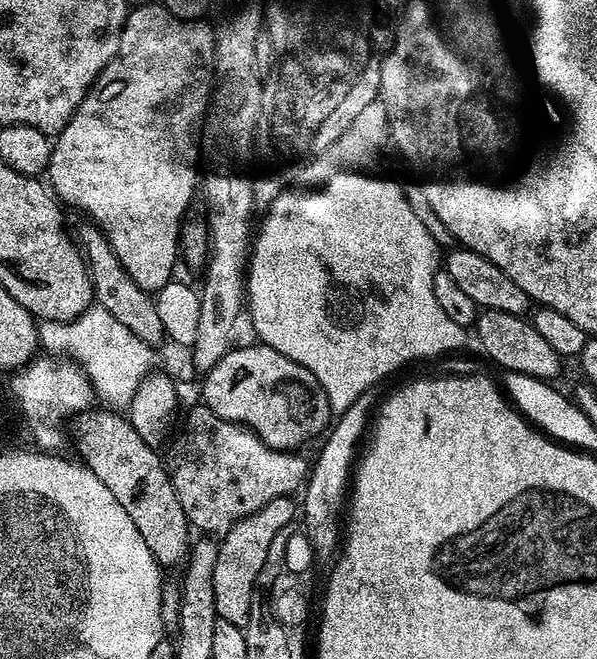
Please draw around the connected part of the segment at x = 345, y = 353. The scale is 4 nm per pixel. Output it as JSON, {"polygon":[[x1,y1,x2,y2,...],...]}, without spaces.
{"polygon":[[379,102,366,106,354,122,322,154,313,156,299,169,298,177,308,188,292,188,281,191,278,199,268,205,264,225,259,225,254,236,254,243,250,248,250,263,246,269,246,312,252,315,252,328,257,332,259,343,278,350,298,364,304,366,318,380,328,399,333,413,339,414,346,411,356,398,362,393,375,389,379,380,387,378,391,372,399,370,403,364,411,360,424,360,427,356,440,356,443,352,456,352,464,344,465,329,454,326,442,310,438,310,438,301,434,299,434,278,438,271,436,265,436,240,428,233,426,225,420,221,418,213,412,209,410,201,404,197,404,192,388,176,379,176,376,167,380,164,380,151,383,150,388,135,388,119,386,110]]}

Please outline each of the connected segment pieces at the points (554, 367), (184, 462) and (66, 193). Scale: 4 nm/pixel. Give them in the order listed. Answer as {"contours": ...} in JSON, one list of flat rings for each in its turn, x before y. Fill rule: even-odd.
{"contours":[[[484,310,477,315,474,333,480,339,480,348,505,373,517,372,530,378,552,382,560,372,562,358,549,342,535,329,533,321,524,316,502,314,502,310]],[[206,406,192,408,184,420,184,429,175,433,174,439,167,445,166,467,168,477,174,486,174,494,178,494,178,502,182,502,182,510,186,514,189,525,196,528,197,533,207,534,212,538,223,537,237,522,262,510,266,502,274,502,274,498,291,497,292,492,299,493,305,487,309,477,310,464,300,457,299,451,279,452,267,448,259,438,244,427,243,424,232,424,228,420,218,418]],[[159,3,144,4,141,8,133,7,124,19,124,28,120,31,120,45,114,58,98,74,92,83,91,90,78,106,78,110,70,118,70,122,55,137,52,145,52,157,48,163,46,184,53,196,61,205,69,204,80,212,85,212,87,219,100,229,108,247,111,248,116,261,126,270,130,278,143,292,155,294,165,288,174,279,172,272,178,265,180,251,180,225,189,215,188,207,192,204,192,195,198,192,198,172,196,163,202,160,202,133,208,114,208,106,212,103,212,89,216,75,216,33,213,25,203,24,203,19,181,20,179,16,170,14]]]}

